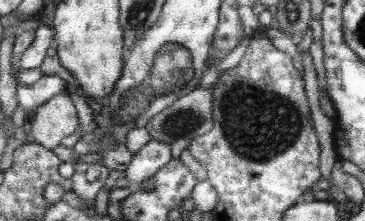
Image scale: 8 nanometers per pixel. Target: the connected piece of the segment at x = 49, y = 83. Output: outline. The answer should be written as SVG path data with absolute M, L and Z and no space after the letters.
M43 75L36 83L26 86L17 85L17 101L20 107L24 107L26 111L35 111L44 103L48 102L52 97L63 94L64 79L60 76Z

